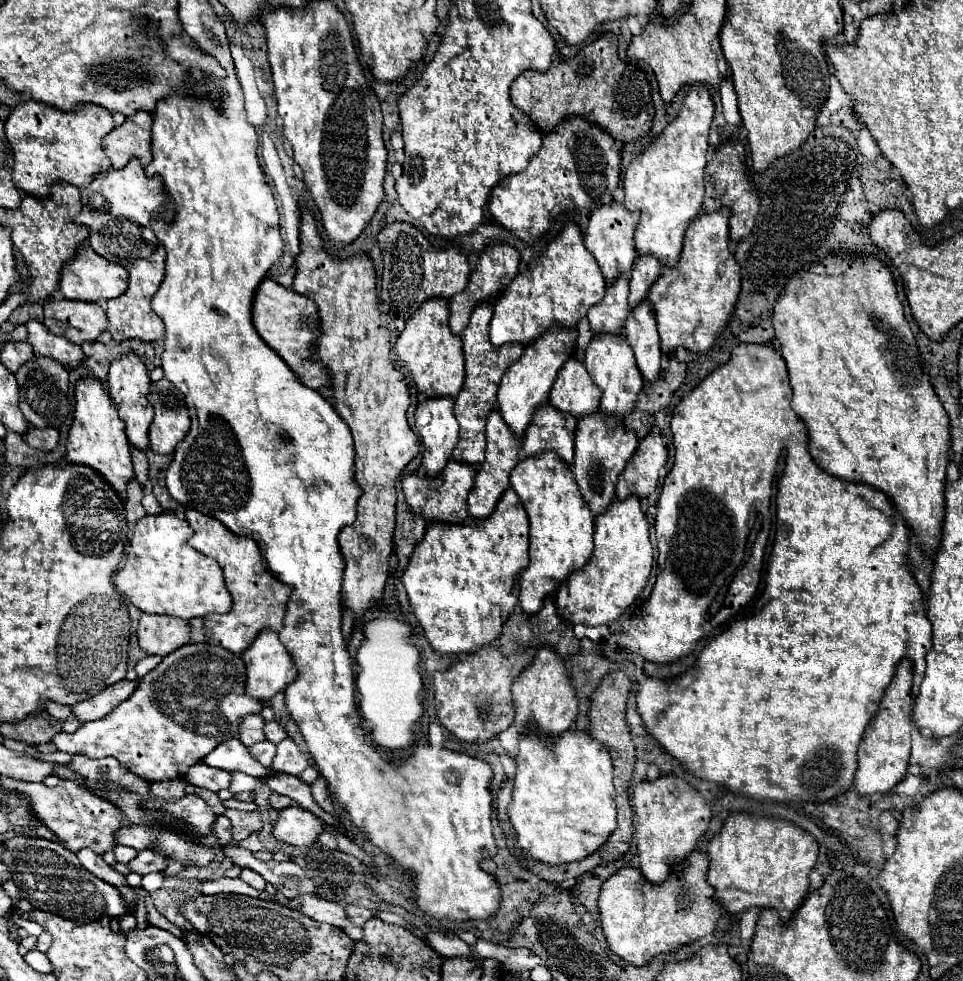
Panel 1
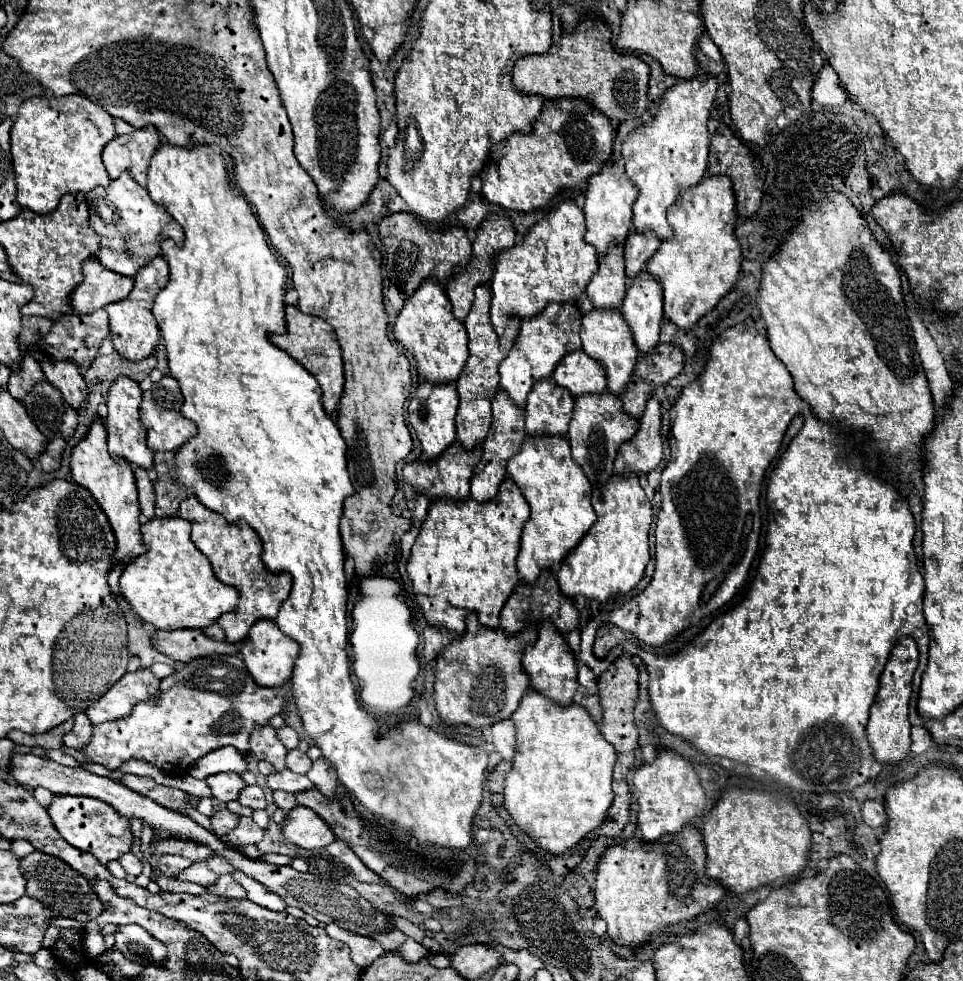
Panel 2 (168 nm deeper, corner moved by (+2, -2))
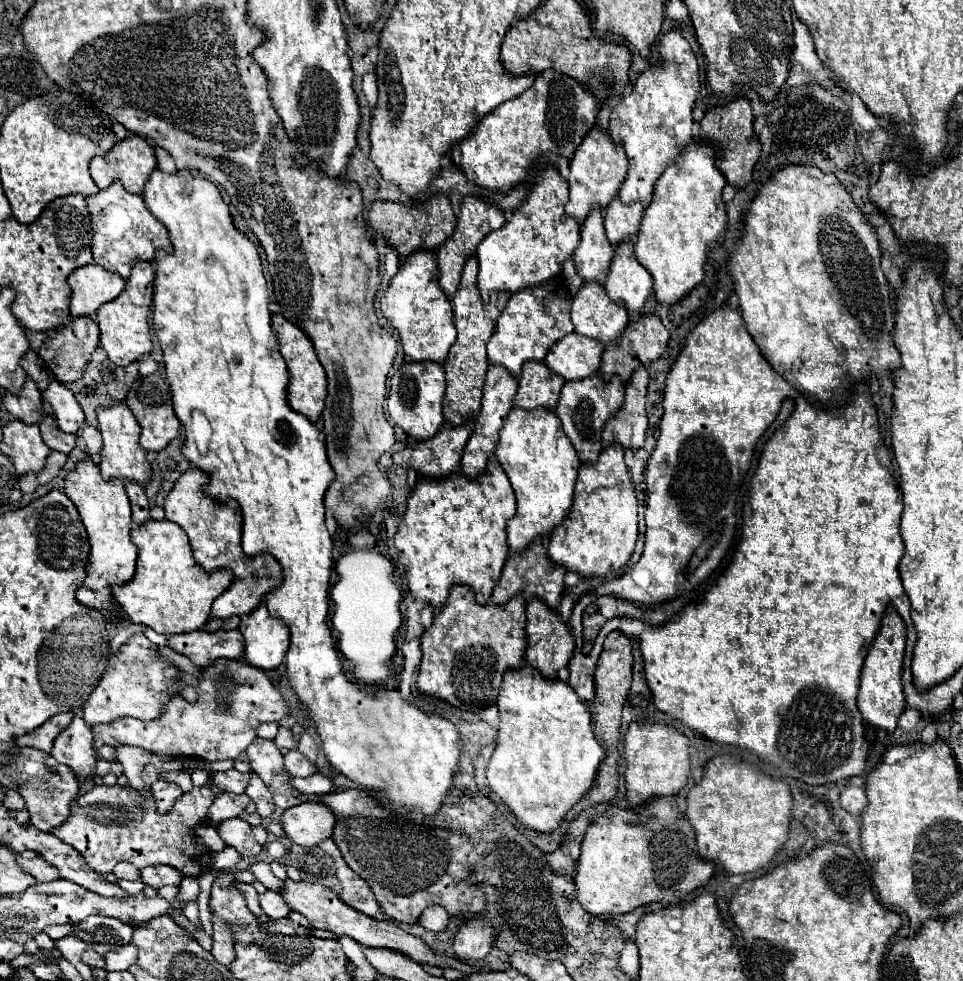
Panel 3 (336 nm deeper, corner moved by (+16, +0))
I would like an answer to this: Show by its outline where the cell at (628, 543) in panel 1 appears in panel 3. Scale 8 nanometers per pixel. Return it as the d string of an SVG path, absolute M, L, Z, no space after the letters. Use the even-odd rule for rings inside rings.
M610 446L600 452L600 458L594 464L582 464L578 470L574 506L568 520L564 520L548 540L548 558L564 566L568 572L578 572L580 576L606 576L628 564L634 544L638 538L638 500L632 488L630 474L624 464L624 450L620 446Z

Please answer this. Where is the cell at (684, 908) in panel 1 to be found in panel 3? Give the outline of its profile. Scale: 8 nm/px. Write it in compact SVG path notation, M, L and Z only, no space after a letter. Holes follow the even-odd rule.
M666 796L654 798L640 810L614 806L608 808L606 814L602 814L600 818L594 818L582 840L582 854L576 866L576 890L578 900L586 912L594 916L604 914L616 916L632 912L638 906L650 902L678 904L686 894L704 886L712 878L714 870L716 870L714 862L704 862L698 856L694 830L686 816L682 816L682 812L678 810L676 796Z

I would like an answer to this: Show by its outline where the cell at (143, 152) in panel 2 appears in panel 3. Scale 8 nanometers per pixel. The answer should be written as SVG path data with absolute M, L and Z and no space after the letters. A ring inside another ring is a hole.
M126 136L116 142L108 154L96 156L90 162L90 174L100 190L108 188L112 180L120 180L132 194L140 194L144 190L154 168L154 146L142 136Z

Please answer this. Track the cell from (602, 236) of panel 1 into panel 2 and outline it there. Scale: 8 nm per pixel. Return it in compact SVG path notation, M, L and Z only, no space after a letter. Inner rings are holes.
M604 162L602 172L596 172L588 178L586 186L586 202L584 202L584 214L586 214L586 234L584 240L592 244L598 252L598 256L604 256L610 242L624 242L630 226L632 226L632 204L638 196L638 188L634 188L634 182L626 174L616 174L614 162Z

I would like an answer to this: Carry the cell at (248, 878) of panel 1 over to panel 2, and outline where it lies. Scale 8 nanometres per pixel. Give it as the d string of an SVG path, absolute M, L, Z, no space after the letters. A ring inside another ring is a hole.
M234 870L234 872L232 872L232 878L246 888L248 898L250 898L252 902L256 902L258 906L264 906L264 908L268 908L268 910L278 910L278 912L286 910L286 902L278 900L278 896L276 896L274 892L270 892L266 886L262 886L262 884L256 882L256 880L252 880L252 878L246 876L244 872Z

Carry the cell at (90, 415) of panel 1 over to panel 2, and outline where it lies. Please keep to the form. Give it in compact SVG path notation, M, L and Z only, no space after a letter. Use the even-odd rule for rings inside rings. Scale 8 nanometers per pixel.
M100 418L94 420L90 426L88 436L72 450L72 480L76 484L82 484L90 494L96 498L100 508L104 510L112 532L116 536L116 552L112 556L112 564L128 564L130 560L142 556L146 552L146 546L140 536L140 504L138 504L138 492L132 468L124 464L124 460L112 460L106 450L106 428Z

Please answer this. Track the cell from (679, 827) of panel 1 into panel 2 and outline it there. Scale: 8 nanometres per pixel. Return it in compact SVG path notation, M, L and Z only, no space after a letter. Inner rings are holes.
M674 750L658 752L652 764L642 764L634 772L634 796L640 806L638 810L638 834L646 842L658 840L662 834L678 834L684 824L692 822L702 814L706 796L700 786L700 778L690 760Z

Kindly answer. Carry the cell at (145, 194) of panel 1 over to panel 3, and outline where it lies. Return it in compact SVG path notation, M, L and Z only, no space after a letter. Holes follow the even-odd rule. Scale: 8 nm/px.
M112 182L106 190L86 198L90 218L92 218L92 258L98 266L120 274L124 280L130 276L132 266L138 260L152 260L156 248L172 252L170 236L166 226L152 216L152 212L142 202L140 194L130 194L120 182Z

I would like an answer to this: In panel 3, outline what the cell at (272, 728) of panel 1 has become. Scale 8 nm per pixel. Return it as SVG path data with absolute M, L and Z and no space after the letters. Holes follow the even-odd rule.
M280 728L276 738L274 738L274 744L280 748L280 750L290 750L290 748L296 748L296 742L294 742L294 736L288 728Z

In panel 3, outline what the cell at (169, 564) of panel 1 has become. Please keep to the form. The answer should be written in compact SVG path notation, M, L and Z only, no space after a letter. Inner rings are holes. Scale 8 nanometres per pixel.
M146 520L138 528L130 532L132 542L138 546L138 562L136 572L130 582L122 586L112 586L112 596L120 604L120 608L128 614L134 624L146 624L154 628L158 634L174 634L174 632L192 632L202 628L210 618L212 602L232 584L230 570L216 570L212 574L204 572L196 560L192 558L192 550L188 544L186 532L170 520Z

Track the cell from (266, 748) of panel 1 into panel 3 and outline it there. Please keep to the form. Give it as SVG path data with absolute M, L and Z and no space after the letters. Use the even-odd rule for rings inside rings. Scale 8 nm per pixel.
M252 772L252 778L248 782L248 788L246 788L246 794L256 802L256 808L258 808L258 814L262 818L268 818L272 816L274 812L274 802L272 802L272 794L270 790L264 786L264 782L256 776L256 772Z

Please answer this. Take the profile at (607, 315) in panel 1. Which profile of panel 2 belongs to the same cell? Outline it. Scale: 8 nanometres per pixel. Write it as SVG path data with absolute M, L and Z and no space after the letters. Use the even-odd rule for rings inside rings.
M610 244L606 256L598 258L598 270L590 278L586 292L594 308L620 308L626 288L622 246Z

